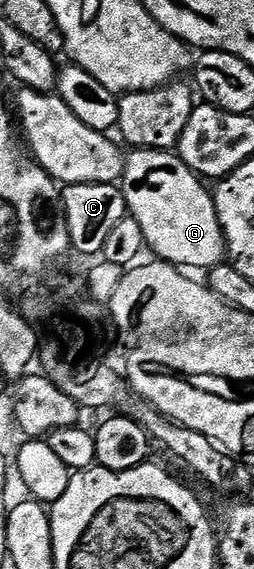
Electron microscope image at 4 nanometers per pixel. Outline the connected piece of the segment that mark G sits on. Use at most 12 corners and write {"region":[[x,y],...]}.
{"region":[[172,151],[124,160],[128,215],[174,267],[225,262],[216,200]]}

